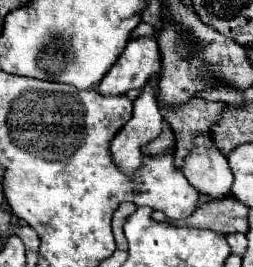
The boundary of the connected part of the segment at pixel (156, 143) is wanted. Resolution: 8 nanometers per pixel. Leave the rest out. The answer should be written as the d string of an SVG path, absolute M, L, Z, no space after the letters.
M162 121L162 133L152 139L150 143L142 145L142 155L146 157L160 157L160 155L170 155L174 151L174 137L168 137L168 123Z

